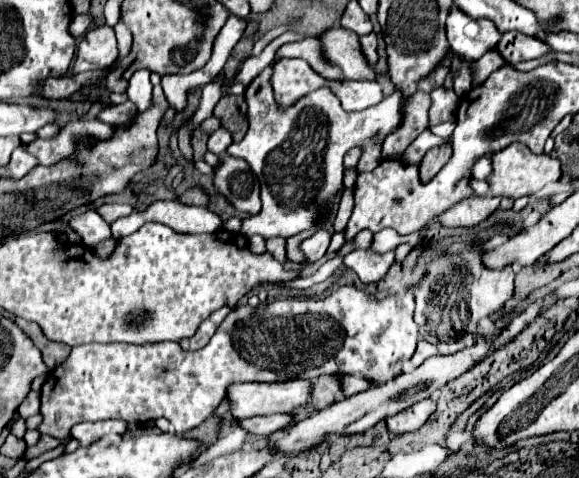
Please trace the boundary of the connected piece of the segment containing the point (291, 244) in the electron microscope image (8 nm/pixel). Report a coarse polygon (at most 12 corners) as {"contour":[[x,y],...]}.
{"contour":[[310,231],[286,239],[286,257],[292,263],[304,263],[300,243]]}

